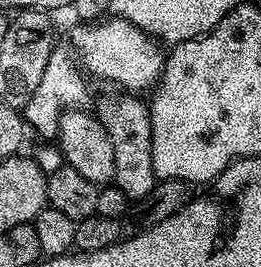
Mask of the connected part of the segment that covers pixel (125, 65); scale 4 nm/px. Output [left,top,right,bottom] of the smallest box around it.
[70,16,164,92]

